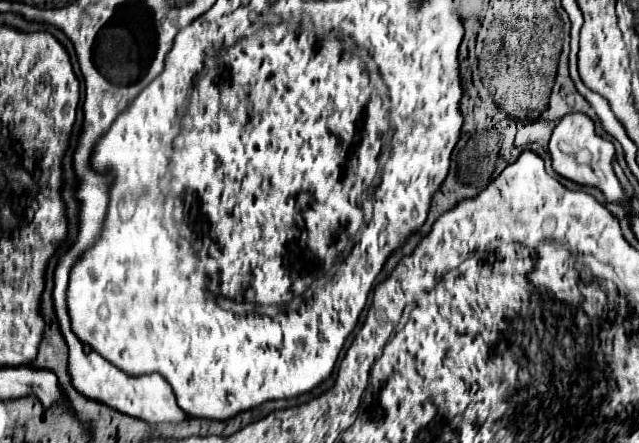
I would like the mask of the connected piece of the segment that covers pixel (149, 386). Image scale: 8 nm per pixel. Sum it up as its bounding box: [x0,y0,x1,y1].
[53,275,187,425]

